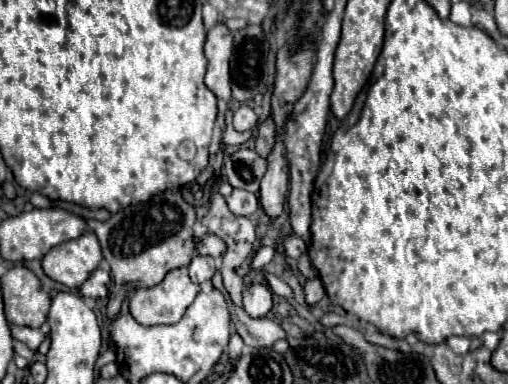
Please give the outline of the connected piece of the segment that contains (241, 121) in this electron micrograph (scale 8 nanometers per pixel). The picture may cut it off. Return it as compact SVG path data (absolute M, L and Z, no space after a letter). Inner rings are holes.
M241 106L233 116L233 124L239 132L245 132L245 130L253 130L259 124L259 118L249 106Z

